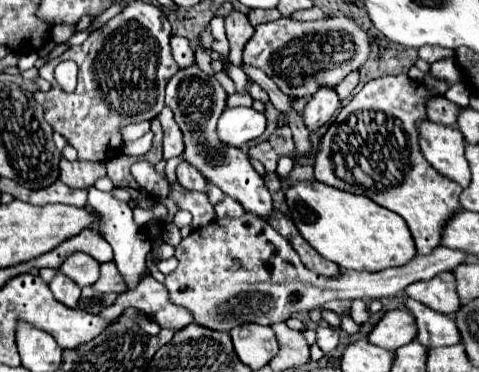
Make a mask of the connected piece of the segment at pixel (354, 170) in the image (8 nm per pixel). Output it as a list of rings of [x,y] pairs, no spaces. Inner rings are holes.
[[[407,74],[375,78],[337,114],[337,120],[321,138],[321,148],[315,154],[315,180],[351,194],[369,196],[379,206],[405,218],[419,254],[429,254],[439,248],[447,222],[463,210],[459,202],[461,188],[437,174],[419,148],[419,122],[427,120],[425,106],[427,98],[433,96],[425,84],[413,82]],[[377,112],[383,112],[387,120],[369,120],[367,126],[367,114]]]

